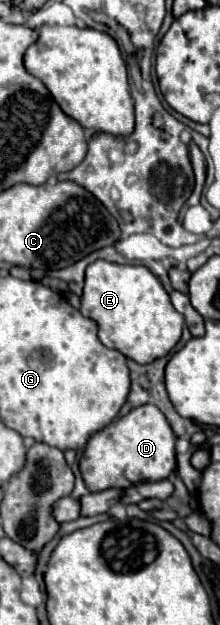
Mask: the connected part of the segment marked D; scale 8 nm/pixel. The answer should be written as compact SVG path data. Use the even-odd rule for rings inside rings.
M144 404L132 408L126 416L116 418L104 430L94 434L80 460L80 472L90 492L102 492L108 488L130 488L140 482L164 480L176 470L174 434L168 420L156 406Z

